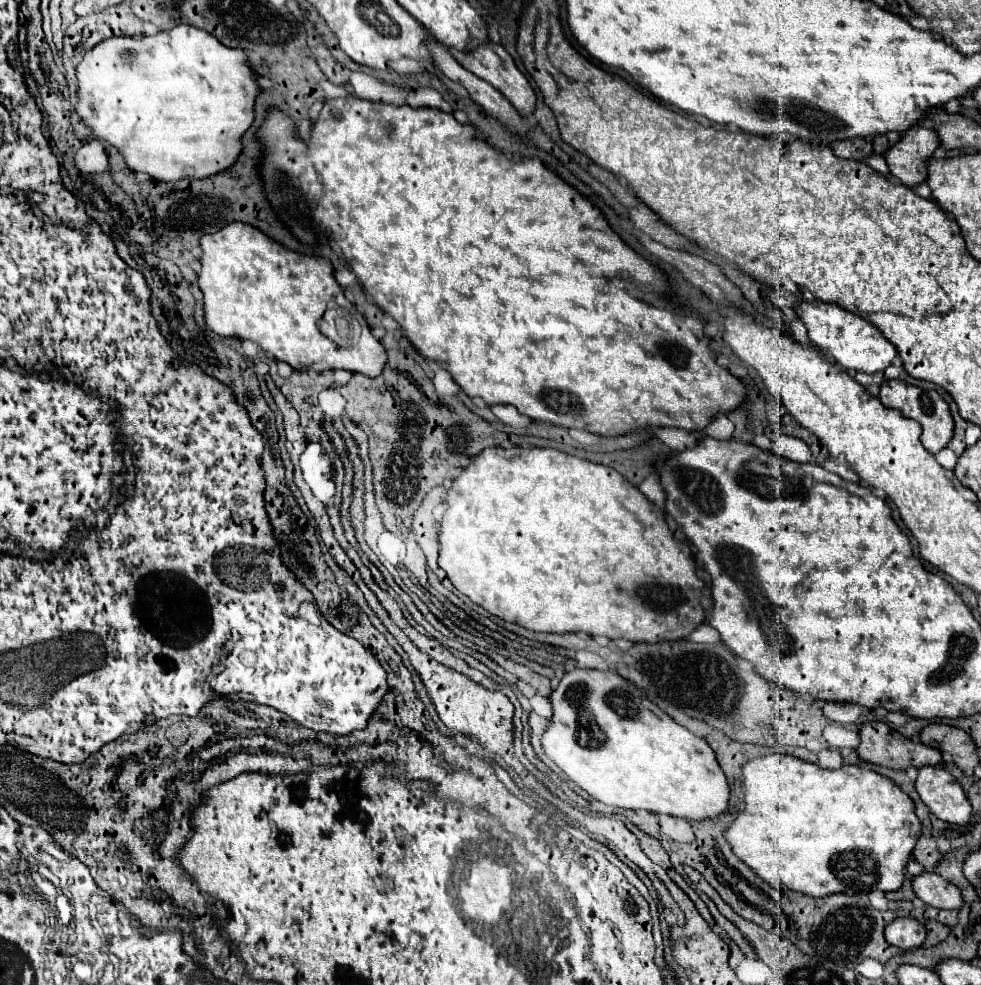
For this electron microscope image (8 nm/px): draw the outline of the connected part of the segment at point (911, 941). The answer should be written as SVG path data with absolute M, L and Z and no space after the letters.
M896 918L886 926L884 936L892 946L908 950L908 948L922 946L926 938L926 928L922 922L914 918Z

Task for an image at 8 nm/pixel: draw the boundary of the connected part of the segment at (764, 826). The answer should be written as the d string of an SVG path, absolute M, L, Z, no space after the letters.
M768 754L762 758L754 758L750 762L746 762L742 766L742 774L744 774L744 816L734 818L734 822L726 828L724 838L728 840L728 844L732 846L732 852L748 866L752 868L762 880L770 882L772 886L786 886L790 890L808 894L812 898L822 898L828 894L836 894L836 892L870 892L870 890L880 890L880 892L890 892L890 890L898 890L904 882L904 866L912 854L912 848L920 836L920 820L914 814L914 804L912 800L888 778L866 770L866 768L858 768L858 766L842 766L838 770L826 770L820 768L812 762L794 758L790 754Z

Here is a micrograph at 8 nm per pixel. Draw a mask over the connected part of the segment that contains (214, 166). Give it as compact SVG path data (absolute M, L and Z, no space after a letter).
M178 24L170 30L158 32L154 36L142 36L142 38L128 38L128 36L116 38L116 36L112 36L112 38L106 38L84 54L82 62L76 68L76 78L78 78L76 112L82 118L82 122L92 130L92 136L96 136L100 140L106 140L114 148L118 148L124 156L126 166L132 172L144 172L150 178L160 180L160 182L176 182L176 180L182 180L182 178L208 178L212 174L218 174L218 172L230 168L232 162L236 160L236 156L242 150L240 138L250 128L250 124L254 120L254 98L260 92L258 84L252 78L252 70L246 64L246 56L242 54L242 50L226 48L212 34L208 34L200 28L192 28L188 24Z

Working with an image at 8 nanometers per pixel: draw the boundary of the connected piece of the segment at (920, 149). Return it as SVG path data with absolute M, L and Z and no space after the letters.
M912 126L902 134L902 138L888 148L886 164L890 172L900 178L904 186L916 186L926 180L926 162L932 158L940 140L936 132L922 126Z

